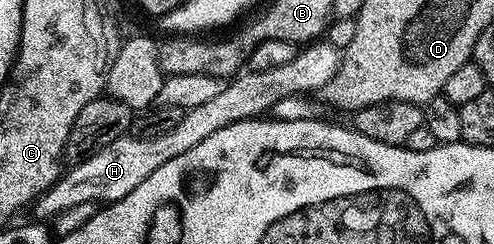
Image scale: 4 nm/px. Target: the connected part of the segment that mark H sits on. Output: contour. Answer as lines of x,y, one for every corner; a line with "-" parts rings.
312,42
301,47
292,62
285,62
274,70
241,71
235,78
229,79
220,94
213,99
185,111
182,122
170,130
157,136
142,138
138,134
129,134
110,142
110,146
102,146
92,156
77,160
72,169
65,171
56,183
46,189
31,205
35,219
40,222
51,221
60,211
70,206
81,205
82,202
94,203
97,206
113,204
115,200
126,198
134,186
142,186
158,166
166,166
170,158
178,158
178,154
186,154
186,150
194,150
198,142
206,142
210,134
223,128
229,128
234,122
255,120
271,113
272,107
282,98
319,93
338,74
341,49
330,46
326,42

